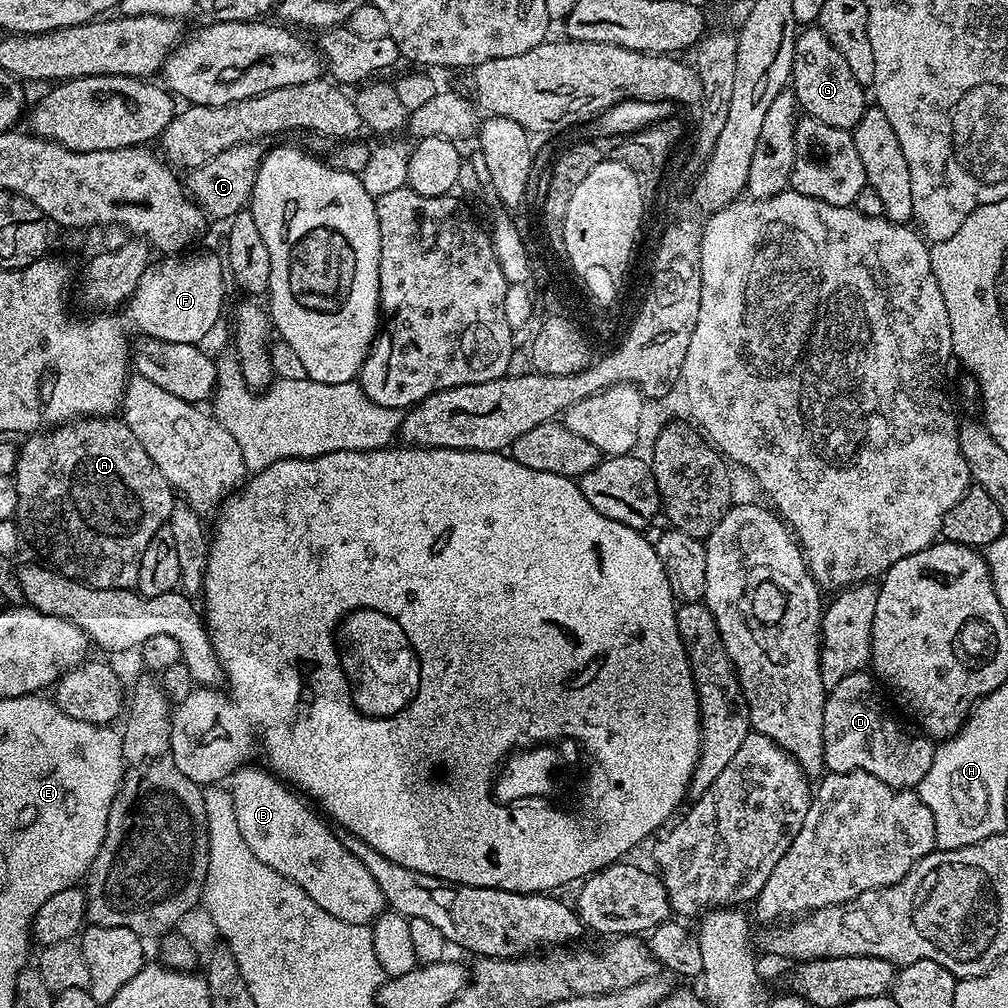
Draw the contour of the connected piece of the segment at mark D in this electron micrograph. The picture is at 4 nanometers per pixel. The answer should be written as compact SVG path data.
M861 670L843 678L838 686L826 692L824 713L822 714L822 746L824 747L824 767L828 772L865 772L874 774L886 786L901 790L915 789L926 778L930 762L934 762L937 745L923 731L911 732L903 728L888 713L884 700L880 697L881 685L871 671Z

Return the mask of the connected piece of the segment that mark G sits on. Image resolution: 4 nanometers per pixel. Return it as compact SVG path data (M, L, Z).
M808 26L792 48L792 85L790 91L796 97L797 105L817 124L847 128L851 130L862 116L866 107L865 85L859 84L850 74L846 60L826 38L819 26Z

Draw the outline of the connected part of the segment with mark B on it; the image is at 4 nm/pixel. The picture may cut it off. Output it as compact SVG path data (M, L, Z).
M252 767L237 768L232 773L230 791L238 830L242 830L254 858L296 883L326 914L334 914L342 922L371 925L386 905L370 870L342 846L339 835L315 811L312 813L295 791L287 792L287 787L269 771Z

